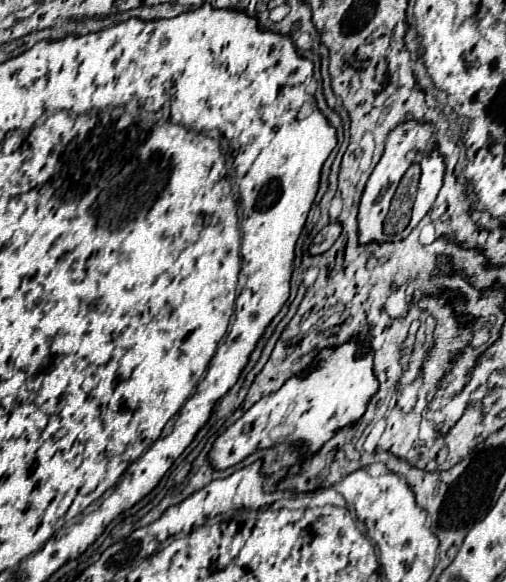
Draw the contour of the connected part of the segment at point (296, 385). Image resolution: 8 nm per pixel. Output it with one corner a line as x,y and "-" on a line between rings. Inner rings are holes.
352,339
338,349
324,349
318,355
318,363
318,367
306,369
304,377
292,377
282,385
282,389
262,397
236,423
232,423
214,441
208,453
210,465
214,469
228,469
246,459
250,453
272,447
274,443
308,441
308,445
312,445
312,453
316,453
316,449
320,449
320,445
326,443
336,429
356,423
364,415
372,393
378,389
378,381
372,373
372,351

